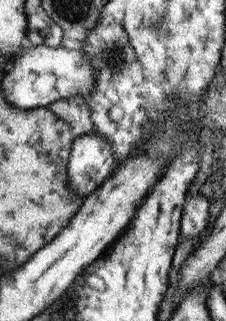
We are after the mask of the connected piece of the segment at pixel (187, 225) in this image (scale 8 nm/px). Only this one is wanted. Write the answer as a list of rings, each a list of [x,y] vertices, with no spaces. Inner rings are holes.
[[[200,193],[185,196],[179,221],[180,238],[200,235],[199,233],[208,223],[208,207],[210,207],[210,204],[210,199]]]

